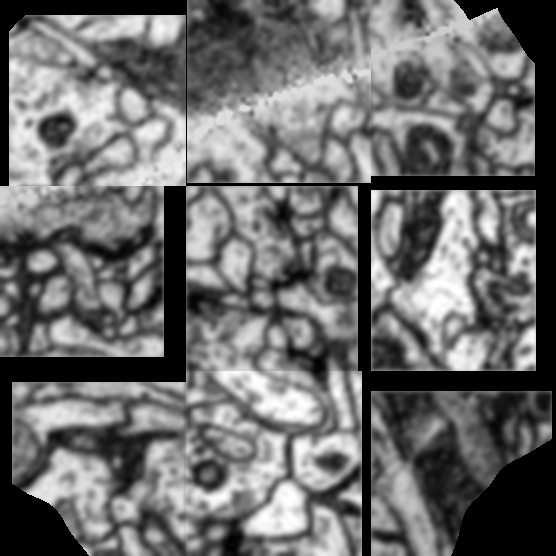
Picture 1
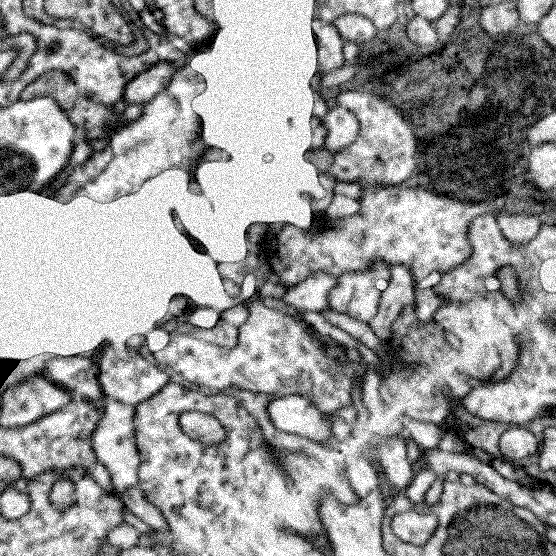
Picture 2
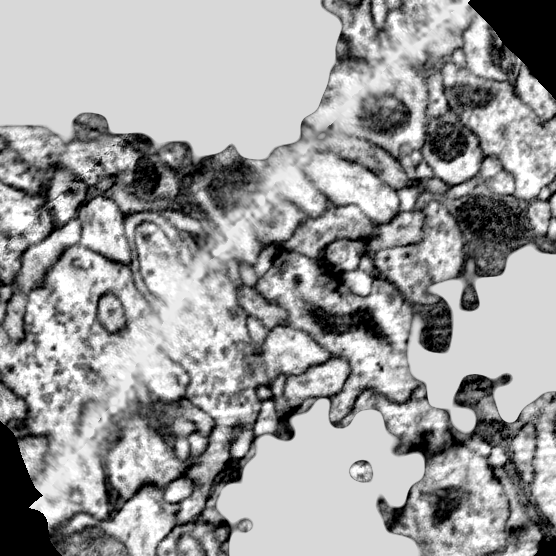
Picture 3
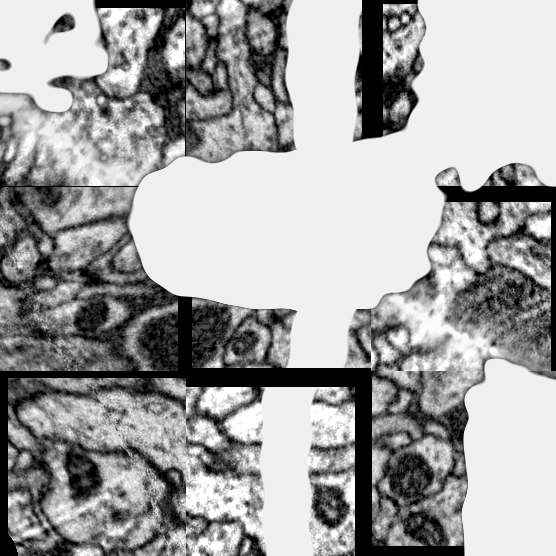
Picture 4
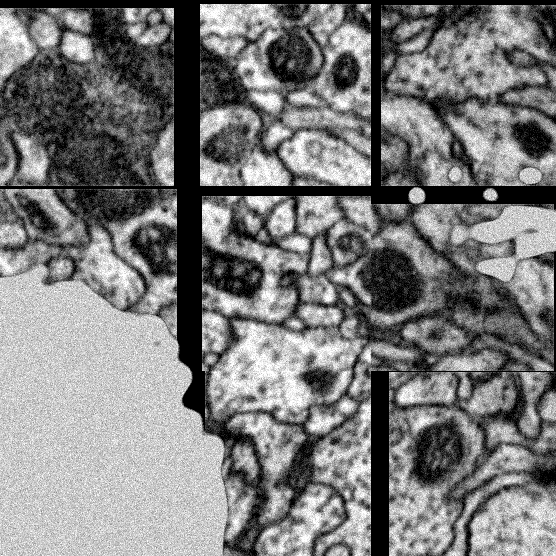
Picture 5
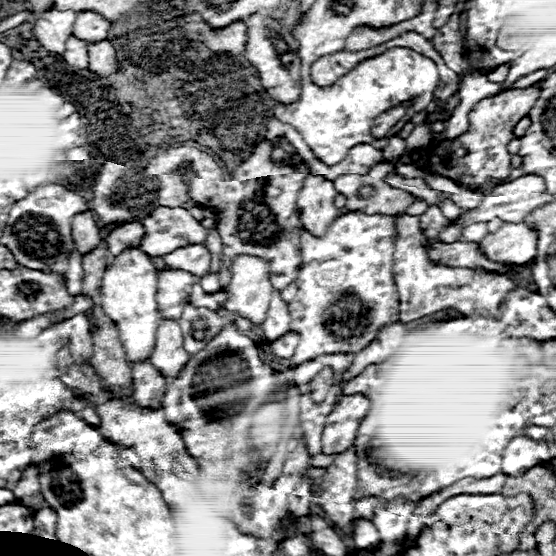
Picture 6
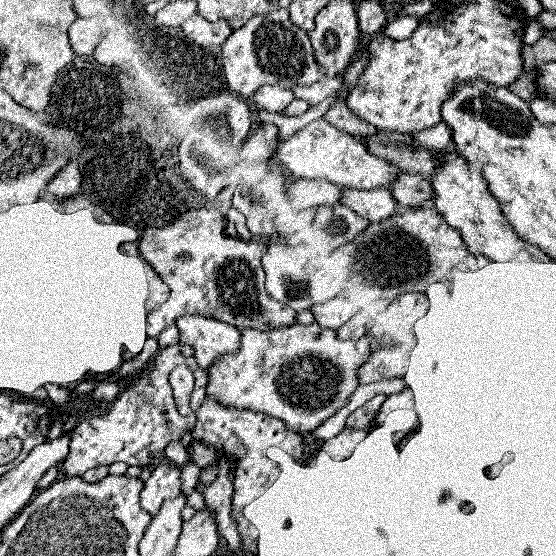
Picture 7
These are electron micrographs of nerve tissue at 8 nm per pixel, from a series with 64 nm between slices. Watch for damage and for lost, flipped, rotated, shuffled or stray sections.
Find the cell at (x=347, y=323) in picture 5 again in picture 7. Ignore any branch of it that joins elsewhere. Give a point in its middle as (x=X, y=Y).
(x=355, y=329)

